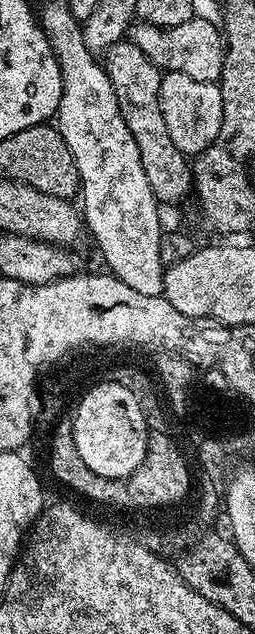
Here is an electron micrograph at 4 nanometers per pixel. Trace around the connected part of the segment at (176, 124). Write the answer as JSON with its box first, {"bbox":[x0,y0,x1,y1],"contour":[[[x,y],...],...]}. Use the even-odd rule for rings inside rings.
{"bbox":[159,71,223,158],"contour":[[[164,71],[161,90],[159,91],[159,101],[161,102],[161,112],[165,114],[165,127],[173,138],[173,146],[177,146],[177,150],[181,150],[184,156],[194,158],[202,154],[217,138],[223,121],[221,90],[218,83],[198,81],[188,74]]]}

